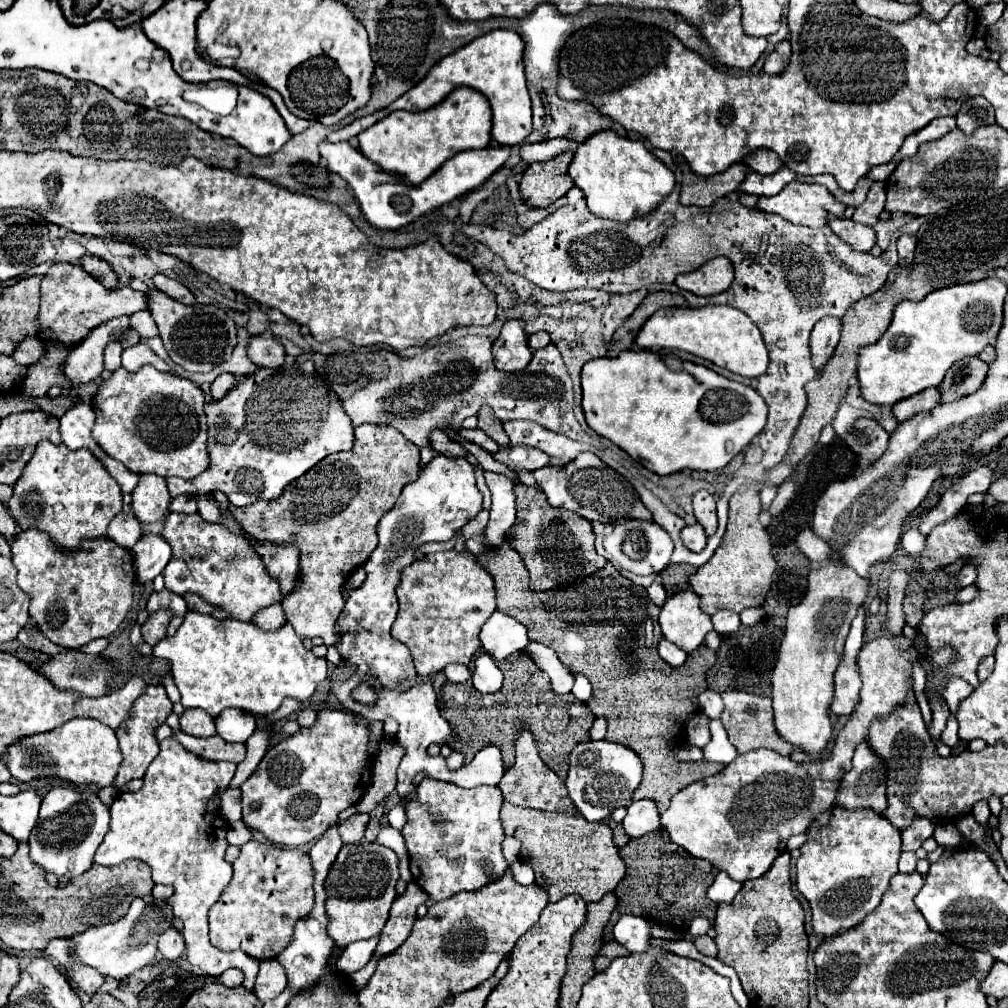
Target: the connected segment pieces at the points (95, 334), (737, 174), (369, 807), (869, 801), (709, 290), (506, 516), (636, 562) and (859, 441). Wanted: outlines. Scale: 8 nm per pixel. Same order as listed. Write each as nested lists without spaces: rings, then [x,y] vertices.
[[[120,316],[94,328],[88,338],[82,340],[66,358],[66,376],[74,384],[84,384],[98,378],[104,370],[104,346],[112,340],[118,340],[128,326],[128,318]]]
[[[674,156],[676,164],[682,170],[682,194],[680,194],[680,202],[690,206],[710,206],[714,200],[736,192],[738,186],[744,182],[746,178],[746,166],[736,162],[732,164],[728,170],[714,174],[714,176],[698,176],[696,172],[692,172],[692,168],[688,166],[688,162],[682,156]]]
[[[384,738],[380,742],[380,752],[372,768],[372,782],[362,800],[356,804],[358,812],[372,812],[376,804],[382,802],[384,796],[388,796],[394,790],[400,760],[402,760],[402,748],[392,738]]]
[[[862,742],[856,752],[854,752],[854,760],[852,760],[852,770],[844,774],[842,778],[842,790],[836,796],[840,806],[846,808],[872,808],[878,814],[882,814],[888,808],[888,800],[886,800],[886,762],[872,750],[870,742]]]
[[[718,256],[702,264],[698,270],[676,276],[676,286],[696,296],[714,296],[730,288],[734,280],[734,266],[726,256]]]
[[[484,472],[486,484],[492,492],[492,506],[490,506],[490,520],[486,526],[486,538],[492,546],[504,542],[506,530],[514,524],[516,508],[514,508],[514,482],[508,480],[504,474]]]
[[[628,520],[626,524],[614,526],[612,534],[604,538],[604,550],[608,552],[608,556],[618,568],[644,576],[644,574],[658,574],[670,564],[674,544],[668,532],[662,530],[658,524],[646,522],[646,520]]]
[[[858,418],[842,440],[856,454],[874,462],[876,458],[880,458],[884,454],[884,450],[888,446],[888,438],[890,438],[890,434],[876,420]]]

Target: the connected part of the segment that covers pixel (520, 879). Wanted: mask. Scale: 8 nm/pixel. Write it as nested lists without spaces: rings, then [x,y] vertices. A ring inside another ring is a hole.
[[[516,860],[514,864],[510,864],[510,872],[514,876],[514,882],[522,884],[522,886],[528,886],[528,884],[534,884],[534,872],[528,864]]]

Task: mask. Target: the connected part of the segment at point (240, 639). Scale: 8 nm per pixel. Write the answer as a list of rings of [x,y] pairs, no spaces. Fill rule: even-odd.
[[[192,610],[186,612],[184,622],[182,622],[182,626],[178,628],[178,632],[176,632],[174,636],[164,638],[162,642],[158,642],[158,644],[154,646],[154,654],[156,654],[156,656],[162,656],[162,658],[168,658],[168,660],[172,662],[172,676],[174,676],[174,682],[176,682],[180,694],[182,694],[182,700],[180,700],[180,702],[182,702],[184,706],[202,708],[202,710],[206,710],[208,714],[220,714],[220,712],[226,710],[226,708],[240,708],[240,710],[248,710],[250,714],[268,714],[268,712],[278,710],[280,704],[282,704],[282,700],[288,698],[288,696],[300,698],[300,700],[304,702],[304,700],[308,700],[308,698],[314,694],[316,686],[326,678],[326,668],[328,668],[328,662],[326,662],[324,658],[316,658],[310,650],[304,648],[302,640],[296,636],[296,632],[294,632],[294,628],[292,628],[290,622],[286,622],[284,626],[280,626],[280,628],[276,628],[276,630],[260,630],[260,626],[256,626],[254,622],[248,622],[248,624],[246,624],[246,622],[236,622],[236,620],[232,620],[232,618],[226,618],[226,622],[220,624],[218,618],[208,616],[208,614],[198,614],[198,612],[192,612]]]

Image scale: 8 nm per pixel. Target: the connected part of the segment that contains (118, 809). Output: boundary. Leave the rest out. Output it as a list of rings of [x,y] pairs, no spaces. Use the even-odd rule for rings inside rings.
[[[172,737],[162,740],[158,756],[146,770],[144,786],[138,792],[118,794],[118,798],[110,806],[110,830],[104,836],[104,842],[100,844],[100,848],[96,850],[94,862],[100,866],[116,866],[130,858],[138,858],[146,862],[152,868],[154,882],[174,886],[174,894],[166,902],[172,906],[174,916],[178,916],[184,922],[182,934],[186,940],[188,962],[206,976],[220,976],[228,968],[238,968],[244,972],[244,986],[252,990],[254,978],[258,974],[258,960],[248,958],[244,952],[228,954],[228,952],[216,950],[208,940],[208,910],[228,886],[232,878],[232,866],[225,860],[226,846],[228,846],[226,834],[229,826],[218,813],[206,813],[204,804],[208,798],[212,798],[218,792],[218,788],[226,788],[230,784],[234,770],[236,770],[234,762],[222,762],[222,760],[212,762],[186,750]]]

